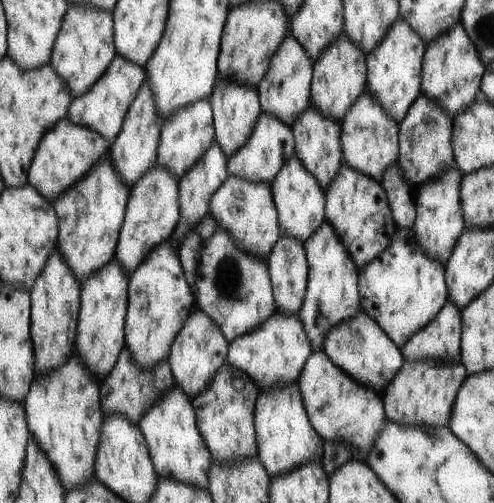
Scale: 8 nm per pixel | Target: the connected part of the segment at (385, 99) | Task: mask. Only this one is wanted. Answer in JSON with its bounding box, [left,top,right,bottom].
[365,19,426,121]

